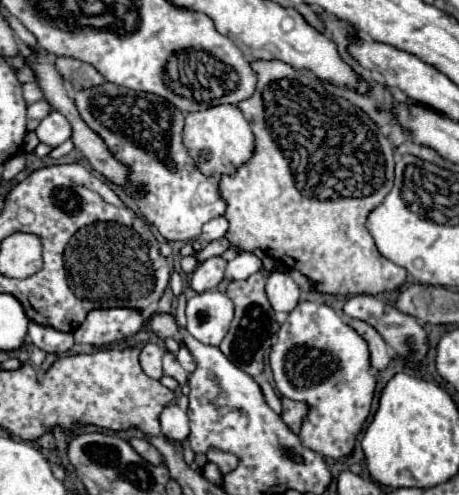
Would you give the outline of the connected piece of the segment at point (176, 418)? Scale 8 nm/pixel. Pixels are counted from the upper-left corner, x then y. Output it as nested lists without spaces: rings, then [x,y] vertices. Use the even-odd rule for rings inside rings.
[[[175,403],[167,405],[161,413],[161,431],[171,441],[185,441],[189,437],[189,417]]]

